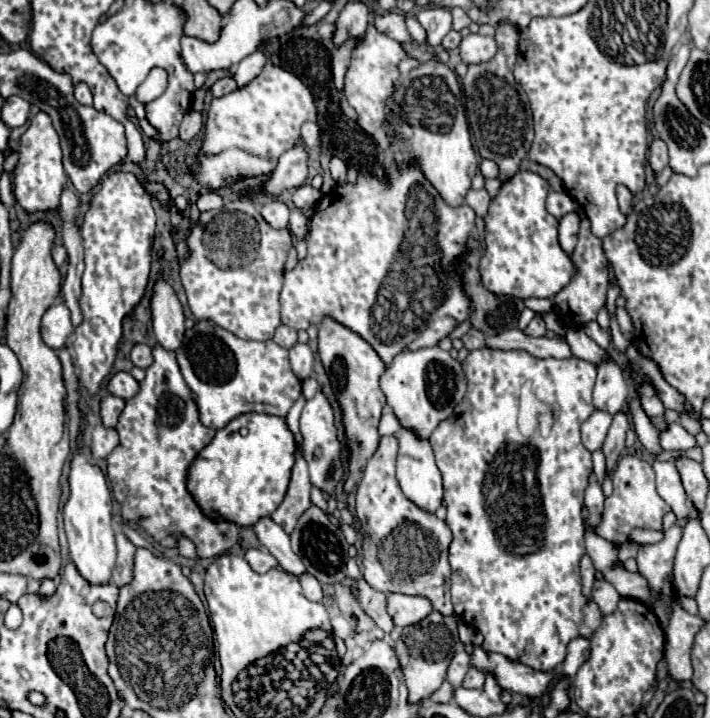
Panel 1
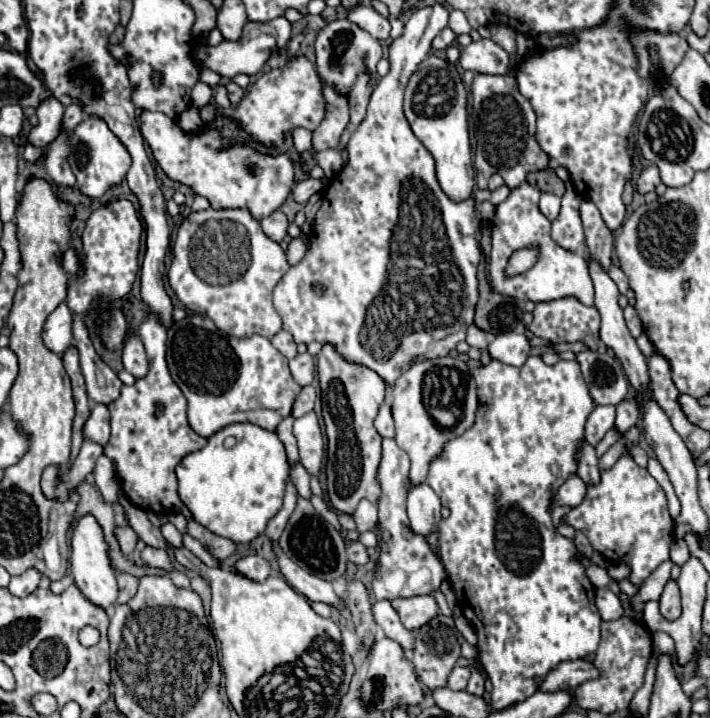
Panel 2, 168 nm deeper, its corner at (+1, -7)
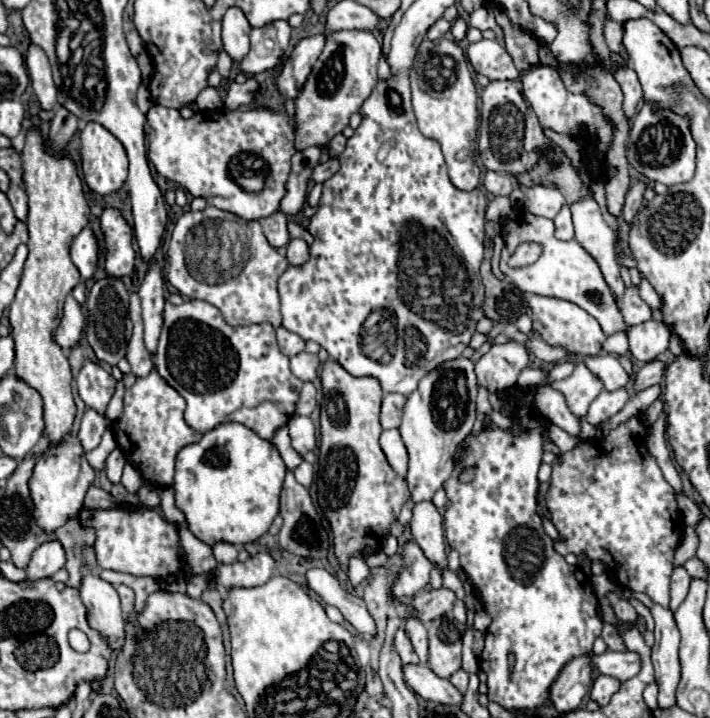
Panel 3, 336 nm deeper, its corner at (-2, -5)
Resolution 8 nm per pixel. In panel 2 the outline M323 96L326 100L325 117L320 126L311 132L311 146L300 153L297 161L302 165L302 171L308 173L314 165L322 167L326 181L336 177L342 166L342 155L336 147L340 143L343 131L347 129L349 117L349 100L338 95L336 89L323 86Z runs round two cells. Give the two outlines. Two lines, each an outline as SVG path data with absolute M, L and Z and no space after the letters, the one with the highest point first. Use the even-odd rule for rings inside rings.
M323 86L323 96L326 100L325 117L320 126L311 132L311 146L300 153L297 161L302 165L302 171L308 173L316 166L316 153L324 152L325 149L336 148L340 143L343 131L347 129L349 117L349 100L338 95L336 89Z
M336 148L325 149L324 152L316 153L317 165L322 167L326 181L336 177L340 173L342 166L342 155Z

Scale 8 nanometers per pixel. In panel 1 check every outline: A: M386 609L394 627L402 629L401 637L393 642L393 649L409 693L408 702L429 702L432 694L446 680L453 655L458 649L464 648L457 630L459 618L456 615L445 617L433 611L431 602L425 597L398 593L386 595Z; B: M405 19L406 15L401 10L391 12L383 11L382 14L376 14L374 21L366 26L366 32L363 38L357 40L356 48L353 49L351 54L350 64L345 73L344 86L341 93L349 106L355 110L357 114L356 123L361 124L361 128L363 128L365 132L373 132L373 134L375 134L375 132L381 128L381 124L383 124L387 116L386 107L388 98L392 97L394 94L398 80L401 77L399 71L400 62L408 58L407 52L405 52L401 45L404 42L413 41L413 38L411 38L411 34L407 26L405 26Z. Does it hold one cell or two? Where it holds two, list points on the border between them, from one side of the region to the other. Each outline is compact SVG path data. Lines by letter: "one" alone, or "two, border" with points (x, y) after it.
A: two, border (432, 611), (417, 623), (406, 625), (402, 629)
B: two, border (373, 22), (379, 31), (401, 44)

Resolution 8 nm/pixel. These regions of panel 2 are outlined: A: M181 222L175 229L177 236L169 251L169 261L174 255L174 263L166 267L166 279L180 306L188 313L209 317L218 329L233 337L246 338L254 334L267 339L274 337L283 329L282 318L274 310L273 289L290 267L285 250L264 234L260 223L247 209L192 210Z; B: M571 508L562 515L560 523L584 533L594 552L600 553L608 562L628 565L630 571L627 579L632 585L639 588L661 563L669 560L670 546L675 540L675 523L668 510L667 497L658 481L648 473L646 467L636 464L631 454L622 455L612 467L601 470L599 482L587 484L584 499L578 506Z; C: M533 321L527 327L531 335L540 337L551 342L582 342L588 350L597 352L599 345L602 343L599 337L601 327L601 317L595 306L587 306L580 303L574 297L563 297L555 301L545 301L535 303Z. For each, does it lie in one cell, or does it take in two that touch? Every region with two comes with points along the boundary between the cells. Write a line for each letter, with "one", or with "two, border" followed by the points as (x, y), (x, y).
A: one
B: one
C: one

